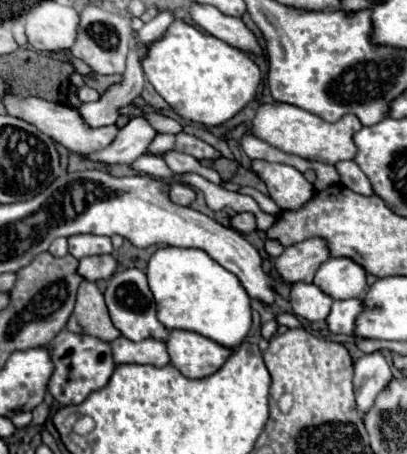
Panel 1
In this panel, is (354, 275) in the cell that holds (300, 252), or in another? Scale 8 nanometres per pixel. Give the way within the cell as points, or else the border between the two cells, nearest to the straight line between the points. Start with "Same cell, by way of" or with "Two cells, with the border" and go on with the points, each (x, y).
Two cells, with the border (313, 282), (317, 269), (319, 269), (319, 267), (325, 261), (327, 261), (327, 259), (329, 259), (330, 256)

